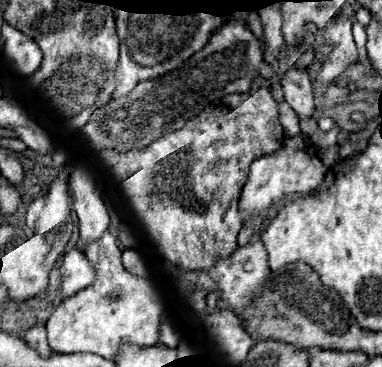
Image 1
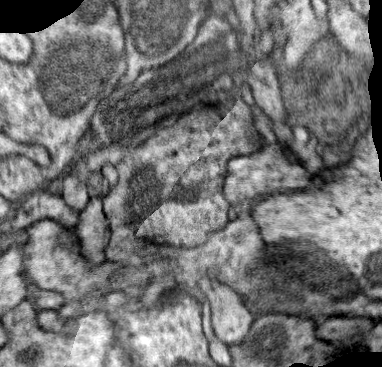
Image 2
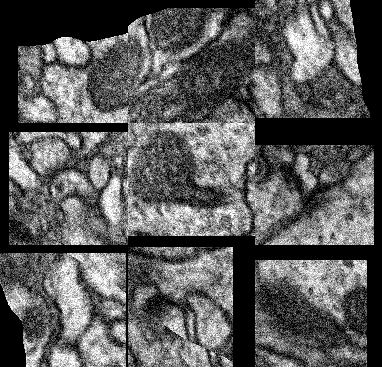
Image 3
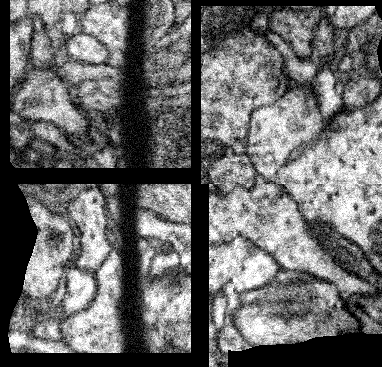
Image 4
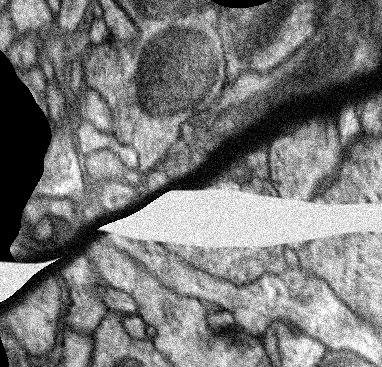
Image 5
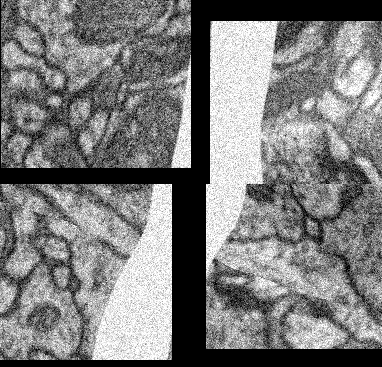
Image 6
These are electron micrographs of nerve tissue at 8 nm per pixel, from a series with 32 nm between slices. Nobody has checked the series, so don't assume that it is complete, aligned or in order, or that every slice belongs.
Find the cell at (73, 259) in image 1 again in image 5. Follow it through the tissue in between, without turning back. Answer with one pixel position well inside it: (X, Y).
(77, 349)

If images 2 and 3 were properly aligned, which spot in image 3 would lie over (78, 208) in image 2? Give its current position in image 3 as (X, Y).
(101, 187)

